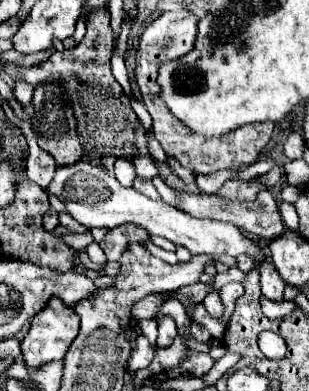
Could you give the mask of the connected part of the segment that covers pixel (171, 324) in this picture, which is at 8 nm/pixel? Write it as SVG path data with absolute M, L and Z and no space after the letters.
M160 316L158 318L158 346L164 346L164 344L172 344L178 328L176 328L176 322L172 316Z

